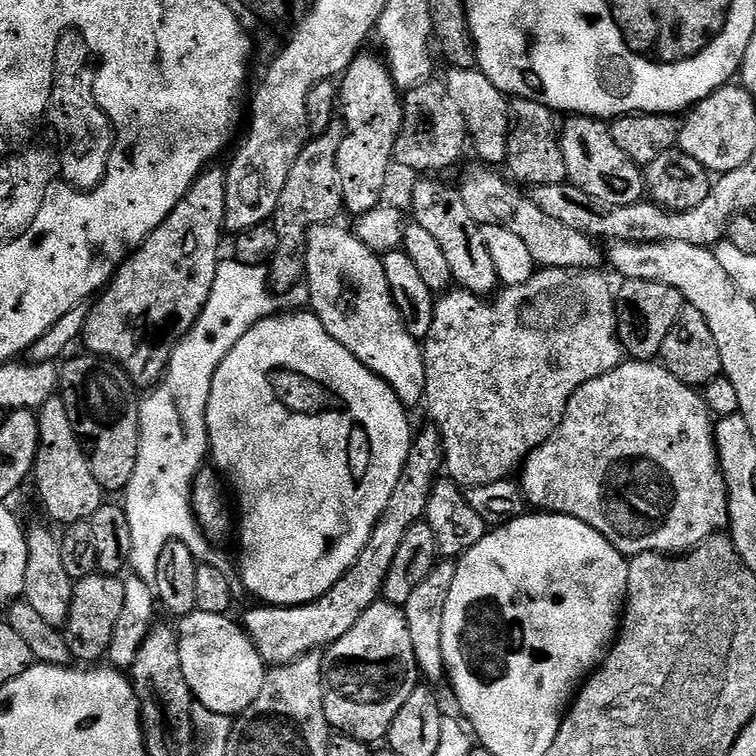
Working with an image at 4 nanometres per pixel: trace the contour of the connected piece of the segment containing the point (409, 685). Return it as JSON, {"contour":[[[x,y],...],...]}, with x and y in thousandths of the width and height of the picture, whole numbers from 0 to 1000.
{"contour":[[[504,791],[499,794],[463,835],[447,844],[427,864],[429,870],[429,938],[435,964],[456,974],[467,974],[480,984],[496,987],[513,972],[526,939],[532,939],[537,923],[557,909],[558,896],[553,870],[548,865],[548,848],[542,844],[542,828],[534,816],[534,806],[526,799],[515,799]]]}

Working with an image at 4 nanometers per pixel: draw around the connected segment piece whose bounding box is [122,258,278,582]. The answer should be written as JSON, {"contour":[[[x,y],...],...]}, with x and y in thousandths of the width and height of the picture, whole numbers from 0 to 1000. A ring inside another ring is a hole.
{"contour":[[[310,341],[292,343],[288,362],[283,362],[283,384],[278,384],[278,394],[257,431],[245,444],[239,444],[222,487],[212,507],[194,520],[196,525],[185,529],[185,583],[183,585],[183,616],[177,616],[177,628],[172,632],[169,644],[161,652],[161,671],[167,685],[172,685],[172,713],[175,717],[173,755],[184,766],[205,769],[209,759],[209,738],[214,738],[214,728],[225,717],[246,717],[251,722],[251,733],[262,743],[295,747],[296,735],[278,718],[259,681],[254,677],[254,639],[261,627],[271,618],[276,602],[275,565],[272,563],[272,537],[278,532],[278,516],[283,505],[283,495],[288,484],[320,452],[323,443],[336,433],[343,423],[366,417],[366,388],[357,380],[357,360],[349,352],[331,352],[315,347]]]}

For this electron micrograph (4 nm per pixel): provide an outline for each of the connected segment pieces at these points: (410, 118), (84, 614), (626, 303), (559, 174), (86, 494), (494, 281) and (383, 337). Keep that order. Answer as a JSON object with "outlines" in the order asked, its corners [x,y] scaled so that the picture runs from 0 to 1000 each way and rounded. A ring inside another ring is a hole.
{"outlines":[[[[562,108],[552,116],[538,118],[533,128],[534,164],[524,189],[522,216],[546,222],[550,230],[582,230],[586,222],[598,222],[614,206],[620,194],[619,168],[611,156],[611,146],[595,130],[591,110]]],[[[128,759],[99,769],[93,812],[82,832],[85,848],[95,861],[97,874],[132,876],[142,869],[143,856],[151,844],[151,828],[156,828],[165,796],[167,780],[159,762]]],[[[825,370],[815,394],[815,444],[827,467],[837,476],[866,478],[881,452],[881,442],[897,426],[897,415],[907,406],[901,386],[880,376],[858,370]]],[[[683,130],[676,134],[675,147],[677,175],[672,179],[669,222],[673,222],[671,226],[676,237],[689,245],[698,243],[697,246],[733,246],[747,242],[751,231],[749,209],[743,209],[741,192],[742,171],[738,168],[738,159],[730,144],[705,132]]],[[[78,521],[67,524],[53,538],[50,549],[53,589],[48,602],[45,640],[48,635],[58,672],[63,676],[65,685],[75,688],[79,696],[120,689],[124,679],[140,664],[140,652],[135,643],[130,643],[124,622],[119,622],[116,599],[93,558],[93,548],[87,548],[87,537]]],[[[561,233],[552,238],[556,239],[545,251],[549,295],[562,300],[578,316],[595,351],[598,369],[612,385],[649,393],[661,376],[659,357],[653,357],[653,341],[648,341],[648,325],[643,325],[639,300],[627,294],[627,283],[622,283],[616,267],[611,267],[607,247],[595,249],[574,233]]],[[[448,295],[422,296],[407,306],[407,329],[402,343],[402,358],[407,378],[411,411],[431,431],[443,450],[452,452],[468,474],[474,474],[496,497],[504,497],[526,521],[537,537],[561,529],[563,511],[563,484],[557,451],[546,447],[532,426],[532,415],[516,386],[516,373],[511,370],[507,343],[491,333],[479,319],[472,317],[470,306],[448,302]]]]}

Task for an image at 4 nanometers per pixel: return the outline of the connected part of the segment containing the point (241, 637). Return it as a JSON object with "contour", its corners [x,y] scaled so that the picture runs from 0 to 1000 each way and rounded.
{"contour":[[[253,810],[250,815],[245,815],[237,821],[235,840],[238,843],[241,892],[246,892],[246,902],[251,902],[251,913],[258,930],[271,942],[311,950],[328,938],[331,929],[336,929],[336,923],[341,923],[349,906],[352,880],[327,836],[313,821],[311,825],[307,819],[306,813],[290,815],[271,810]]]}

